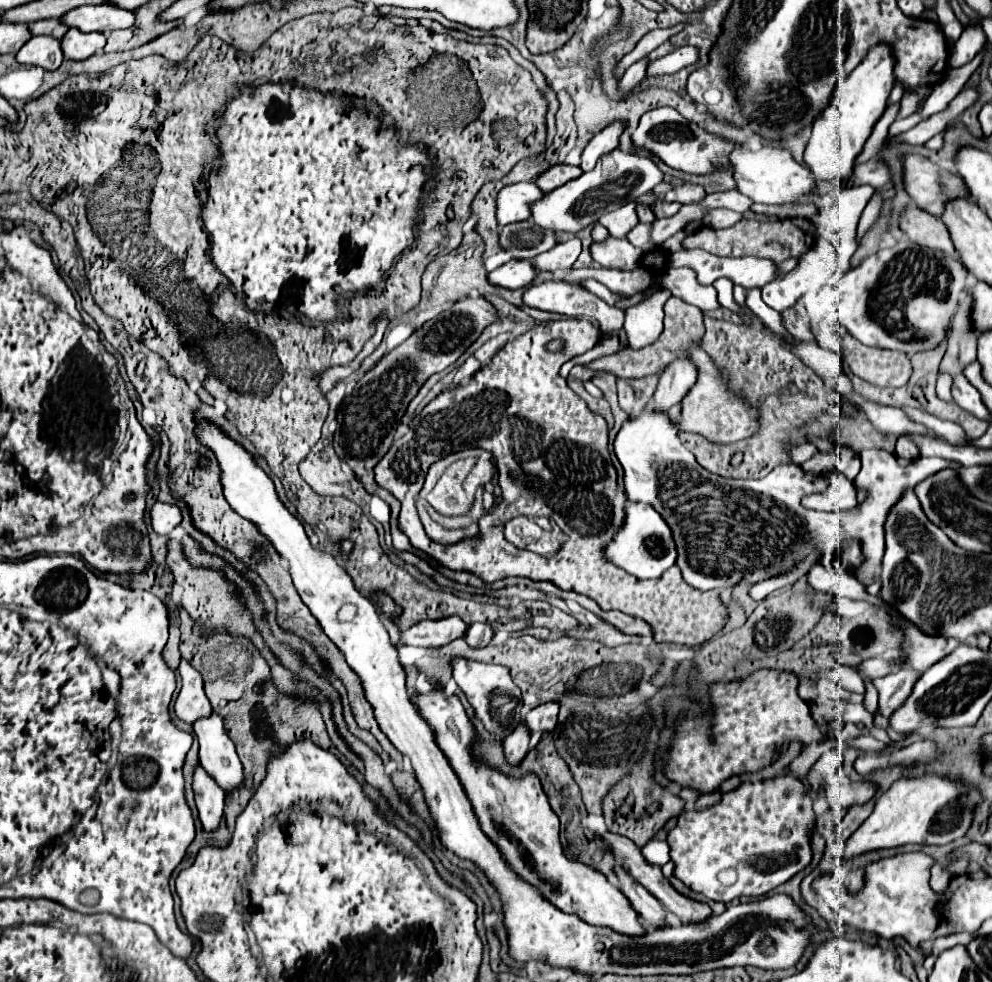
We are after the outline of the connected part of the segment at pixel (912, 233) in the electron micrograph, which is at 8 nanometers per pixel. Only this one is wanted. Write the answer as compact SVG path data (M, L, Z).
M906 208L902 222L900 222L900 228L908 234L908 238L912 242L926 246L926 248L932 248L932 250L946 252L948 256L954 256L956 260L960 260L956 254L954 242L950 240L950 232L942 224L940 218L928 214L920 208Z

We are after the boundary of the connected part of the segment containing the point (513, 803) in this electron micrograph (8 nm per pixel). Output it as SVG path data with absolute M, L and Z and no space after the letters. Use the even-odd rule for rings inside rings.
M432 690L420 696L412 694L412 702L418 706L422 718L434 730L438 746L460 778L464 792L478 816L480 828L486 832L486 836L490 836L494 844L498 844L510 868L518 872L526 882L530 882L538 892L542 892L542 896L562 912L576 914L580 920L592 926L608 926L618 934L642 936L646 930L626 896L594 868L564 856L558 840L560 822L548 804L538 776L528 774L524 778L506 778L504 774L484 764L476 764L470 756L472 726L456 696L446 696L440 690Z

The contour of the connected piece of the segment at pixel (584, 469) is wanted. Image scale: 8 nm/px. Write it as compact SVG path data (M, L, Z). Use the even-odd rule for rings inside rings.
M580 318L572 322L546 320L520 334L482 366L468 384L444 390L422 408L410 424L410 430L396 440L376 464L376 484L400 500L400 528L412 546L438 564L456 572L470 572L486 584L508 576L548 580L562 590L586 594L596 600L602 610L620 610L646 620L654 630L656 642L698 646L726 624L726 608L714 590L702 592L688 586L676 566L656 580L638 580L606 562L600 554L604 542L608 542L624 522L626 496L618 492L616 470L610 460L610 428L604 416L592 412L558 374L564 362L590 350L598 338L598 326ZM556 338L562 338L568 348L556 354L546 352L544 344ZM450 416L462 424L450 426L446 422ZM470 446L488 450L496 458L498 476L502 478L502 510L494 510L490 516L478 520L482 536L490 534L490 538L464 540L454 546L434 544L420 524L414 506L416 496L422 490L430 464L452 452L468 450ZM522 514L546 516L560 528L568 528L568 540L566 546L560 548L560 558L512 558L516 548L512 548L502 534L492 538L492 524L496 520L504 524Z

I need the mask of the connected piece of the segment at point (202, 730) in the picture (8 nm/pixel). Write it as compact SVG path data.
M212 714L210 718L198 720L194 724L194 732L200 744L198 756L202 768L214 776L216 784L224 788L226 794L234 792L234 788L240 788L244 780L242 762L238 760L236 748L222 726L222 718Z

